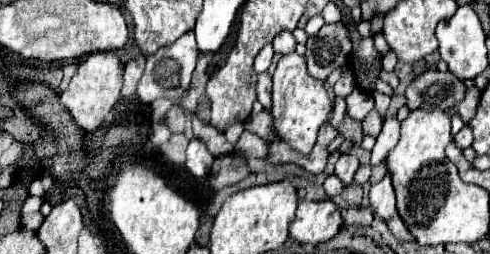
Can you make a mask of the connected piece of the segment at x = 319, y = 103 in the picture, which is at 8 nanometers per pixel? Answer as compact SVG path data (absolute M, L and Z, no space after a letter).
M288 53L278 61L276 73L272 75L272 109L274 115L274 129L278 137L286 143L290 143L298 153L310 153L320 125L328 119L328 113L332 109L332 101L324 89L324 81L314 79L306 69L306 59L298 53Z

